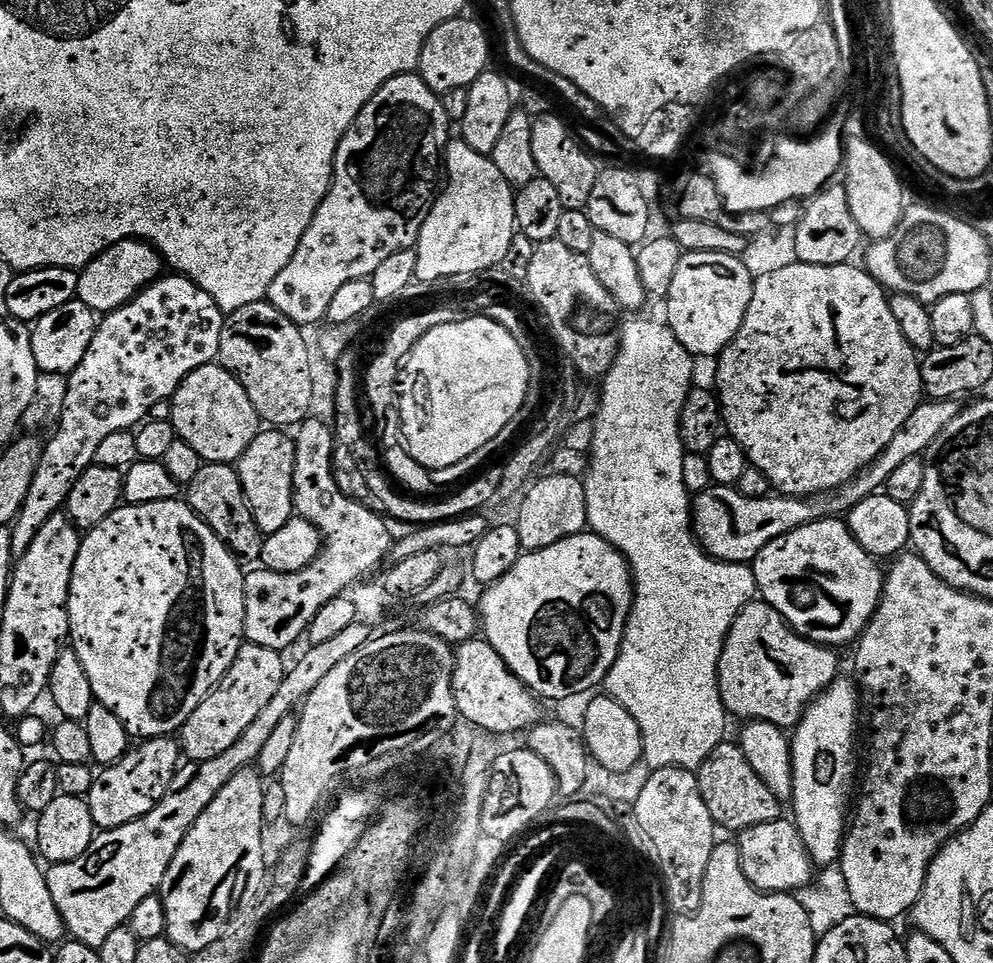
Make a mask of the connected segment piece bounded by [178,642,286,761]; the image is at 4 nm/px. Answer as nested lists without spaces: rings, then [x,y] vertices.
[[[243,643],[223,678],[216,683],[216,689],[186,718],[178,733],[181,753],[189,761],[218,758],[218,754],[226,754],[243,732],[250,727],[250,722],[262,714],[262,710],[274,698],[278,686],[282,686],[282,678],[286,671],[285,657],[281,653],[270,650],[266,646]]]

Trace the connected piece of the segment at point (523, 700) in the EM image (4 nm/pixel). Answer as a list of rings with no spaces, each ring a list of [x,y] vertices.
[[[473,638],[455,649],[454,698],[456,710],[484,734],[520,732],[541,723],[541,701],[524,687],[522,681],[506,666],[506,662],[483,638]]]

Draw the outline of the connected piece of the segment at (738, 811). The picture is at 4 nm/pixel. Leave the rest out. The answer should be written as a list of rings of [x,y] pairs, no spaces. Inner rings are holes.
[[[725,742],[719,744],[714,754],[698,769],[696,777],[702,802],[706,802],[706,810],[710,810],[710,818],[721,829],[729,828],[733,834],[739,834],[750,826],[762,826],[762,822],[774,822],[781,819],[782,802],[770,794],[770,789],[758,774],[754,774],[754,766],[746,762],[746,754],[742,754],[739,743]]]

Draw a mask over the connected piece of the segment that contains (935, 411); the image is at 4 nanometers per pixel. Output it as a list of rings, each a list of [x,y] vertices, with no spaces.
[[[938,400],[935,402],[921,402],[906,418],[906,426],[890,438],[890,446],[886,446],[884,453],[874,462],[870,462],[848,484],[825,492],[818,496],[801,498],[798,496],[782,496],[773,494],[762,498],[746,498],[735,486],[718,484],[707,488],[704,492],[695,493],[692,502],[692,527],[701,548],[716,560],[731,564],[751,565],[756,555],[774,538],[787,536],[796,528],[812,524],[815,520],[825,518],[840,518],[851,512],[858,502],[877,495],[887,485],[890,474],[898,470],[898,466],[915,456],[923,457],[928,447],[946,430],[946,426],[961,410],[956,400]]]

